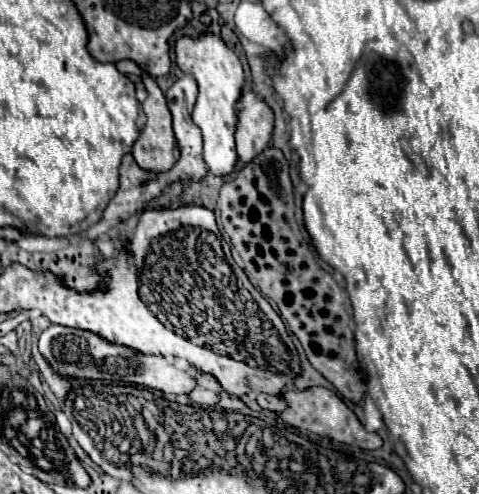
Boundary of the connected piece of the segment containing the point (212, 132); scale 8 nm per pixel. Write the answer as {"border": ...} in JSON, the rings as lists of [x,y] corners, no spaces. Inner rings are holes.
{"border":[[[199,34],[199,36],[181,36],[175,40],[175,62],[185,74],[191,74],[199,86],[199,96],[193,110],[193,122],[203,132],[205,164],[213,174],[225,176],[233,172],[237,162],[233,132],[237,122],[235,102],[241,96],[243,88],[241,60],[219,36]]]}

